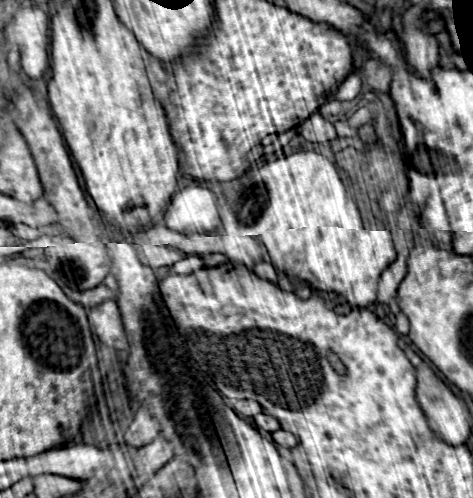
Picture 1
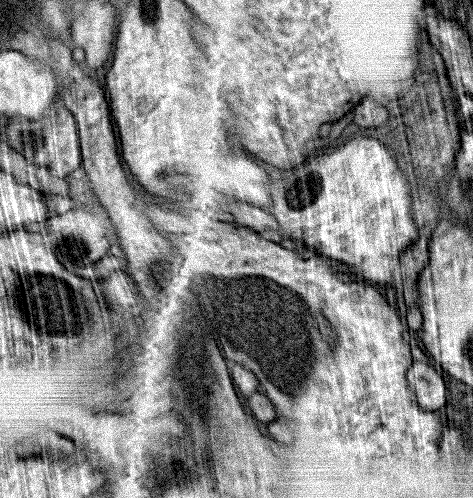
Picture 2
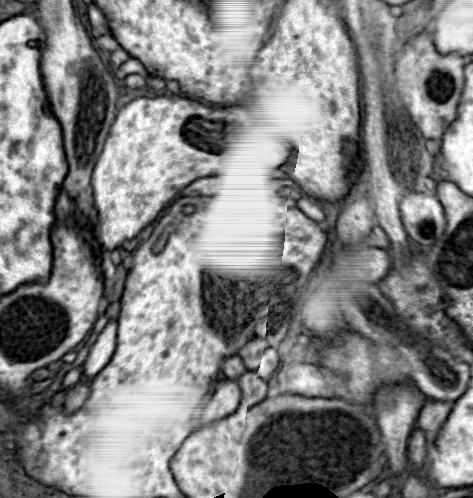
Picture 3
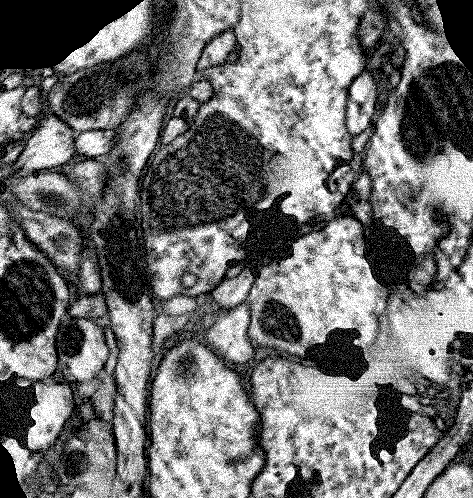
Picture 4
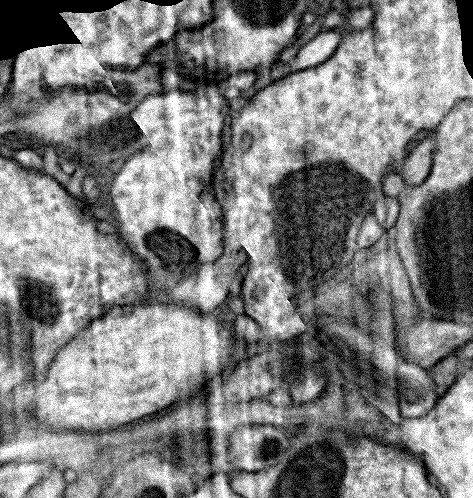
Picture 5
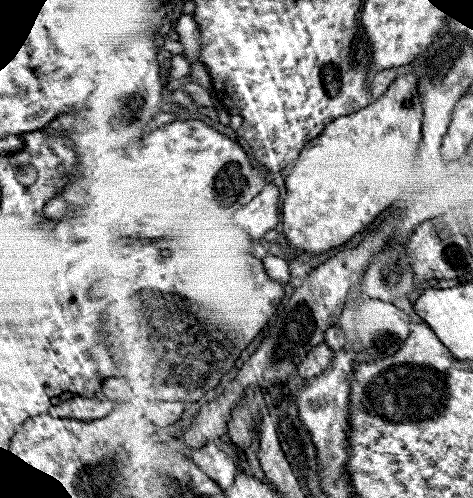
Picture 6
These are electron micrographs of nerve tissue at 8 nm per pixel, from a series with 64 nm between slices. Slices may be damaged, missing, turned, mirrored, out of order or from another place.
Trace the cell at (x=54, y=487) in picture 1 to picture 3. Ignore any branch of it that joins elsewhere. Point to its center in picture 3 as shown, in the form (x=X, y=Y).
(x=433, y=415)

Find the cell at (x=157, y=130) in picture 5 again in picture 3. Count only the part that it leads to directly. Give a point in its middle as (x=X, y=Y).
(x=156, y=146)

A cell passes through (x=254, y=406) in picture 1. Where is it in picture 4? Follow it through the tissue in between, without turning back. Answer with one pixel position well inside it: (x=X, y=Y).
(x=175, y=127)

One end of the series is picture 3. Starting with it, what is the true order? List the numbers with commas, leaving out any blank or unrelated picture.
3, 5, 6, 4, 2, 1

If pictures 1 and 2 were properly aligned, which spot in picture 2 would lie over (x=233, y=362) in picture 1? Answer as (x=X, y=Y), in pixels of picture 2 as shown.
(x=234, y=310)

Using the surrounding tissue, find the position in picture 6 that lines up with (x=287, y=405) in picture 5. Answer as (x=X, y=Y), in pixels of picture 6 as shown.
(x=336, y=346)

